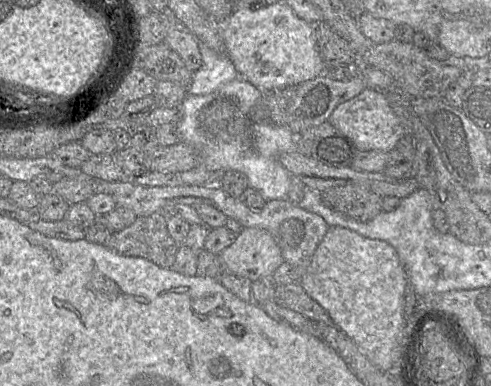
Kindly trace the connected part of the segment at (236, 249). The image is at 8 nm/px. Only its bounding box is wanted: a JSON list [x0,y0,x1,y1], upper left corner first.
[219,227,285,279]

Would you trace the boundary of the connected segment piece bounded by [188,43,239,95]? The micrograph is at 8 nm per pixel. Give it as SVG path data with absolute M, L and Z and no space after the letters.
M199 43L202 58L201 67L193 73L188 93L206 95L214 92L220 85L239 77L232 61L225 52L215 51Z

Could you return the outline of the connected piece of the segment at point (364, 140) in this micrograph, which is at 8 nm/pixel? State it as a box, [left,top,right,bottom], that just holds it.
[328,88,406,153]

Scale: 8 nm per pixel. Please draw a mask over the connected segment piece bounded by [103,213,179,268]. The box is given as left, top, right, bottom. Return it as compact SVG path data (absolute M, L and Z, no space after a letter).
M154 213L137 216L125 229L112 232L107 247L124 256L148 259L163 268L171 268L179 245L167 230L167 216Z

